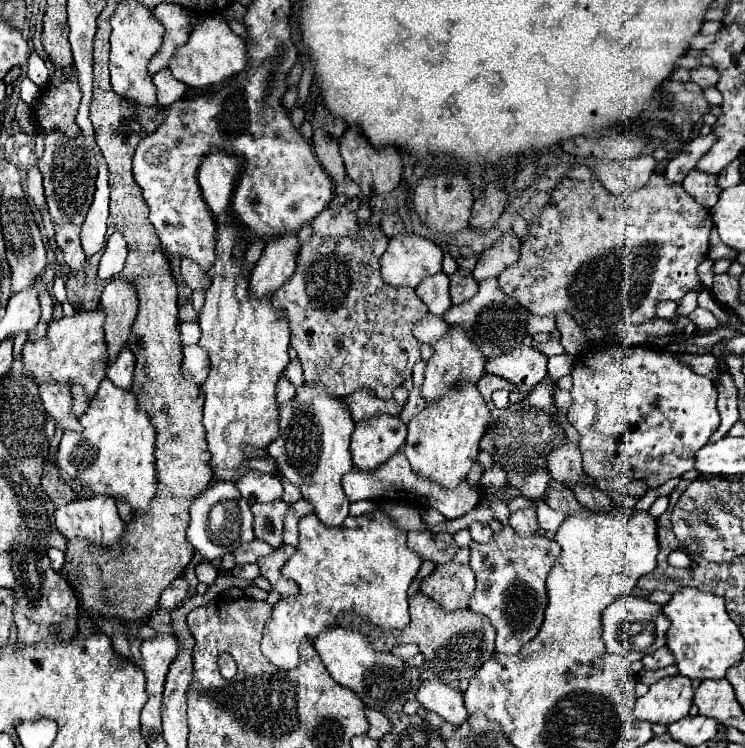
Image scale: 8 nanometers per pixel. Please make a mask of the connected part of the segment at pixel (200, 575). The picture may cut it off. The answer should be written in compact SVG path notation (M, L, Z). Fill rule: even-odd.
M203 561L201 565L197 565L197 579L201 581L201 583L205 583L205 585L213 585L215 583L215 579L217 579L217 569L215 569L215 565L211 565L211 563L207 563L207 561Z

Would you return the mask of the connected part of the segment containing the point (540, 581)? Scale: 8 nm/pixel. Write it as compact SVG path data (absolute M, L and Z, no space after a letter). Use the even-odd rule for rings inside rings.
M509 499L495 501L491 509L495 517L503 523L503 531L493 535L485 545L471 541L471 569L477 575L477 587L469 601L469 609L485 615L497 631L497 651L511 655L519 653L519 649L529 643L541 629L543 613L547 607L545 595L545 577L553 569L557 557L561 555L561 547L543 537L519 537L511 527L507 527L507 509Z

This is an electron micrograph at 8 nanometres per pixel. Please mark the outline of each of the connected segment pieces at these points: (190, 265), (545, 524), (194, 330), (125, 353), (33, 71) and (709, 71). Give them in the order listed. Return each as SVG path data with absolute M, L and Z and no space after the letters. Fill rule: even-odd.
M187 259L181 261L181 275L183 275L183 279L191 291L197 291L197 289L205 291L209 287L207 273L203 273L203 269L193 261L187 261Z
M541 503L537 505L537 521L539 521L539 525L541 525L543 531L553 531L555 533L559 529L559 525L563 523L563 519L565 519L565 513L553 511L549 507L541 509Z
M179 323L179 337L181 345L193 345L201 337L199 325L197 323Z
M123 347L123 351L119 353L117 361L109 365L107 369L107 377L117 385L117 387L123 387L123 389L129 389L131 383L133 383L133 367L135 367L135 355Z
M33 51L31 57L29 57L29 79L37 85L37 87L43 87L47 81L49 81L49 73L47 73L47 67L45 67L45 61Z
M699 67L699 69L691 71L691 79L695 83L699 83L703 89L707 89L707 87L715 87L719 83L719 73L713 67Z

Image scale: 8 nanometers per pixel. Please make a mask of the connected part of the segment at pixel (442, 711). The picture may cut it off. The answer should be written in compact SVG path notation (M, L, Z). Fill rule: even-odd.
M425 681L417 691L417 701L455 727L459 727L469 717L463 705L463 693L459 689L447 687L441 681Z

